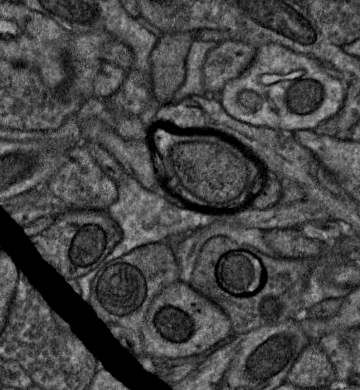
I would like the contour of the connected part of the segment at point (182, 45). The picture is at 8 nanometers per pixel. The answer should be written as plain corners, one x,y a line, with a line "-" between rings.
200,29
195,32
166,32
151,52
152,91
160,104
172,101
176,90
183,83
185,61
192,42
195,40
231,40
230,33
217,29

